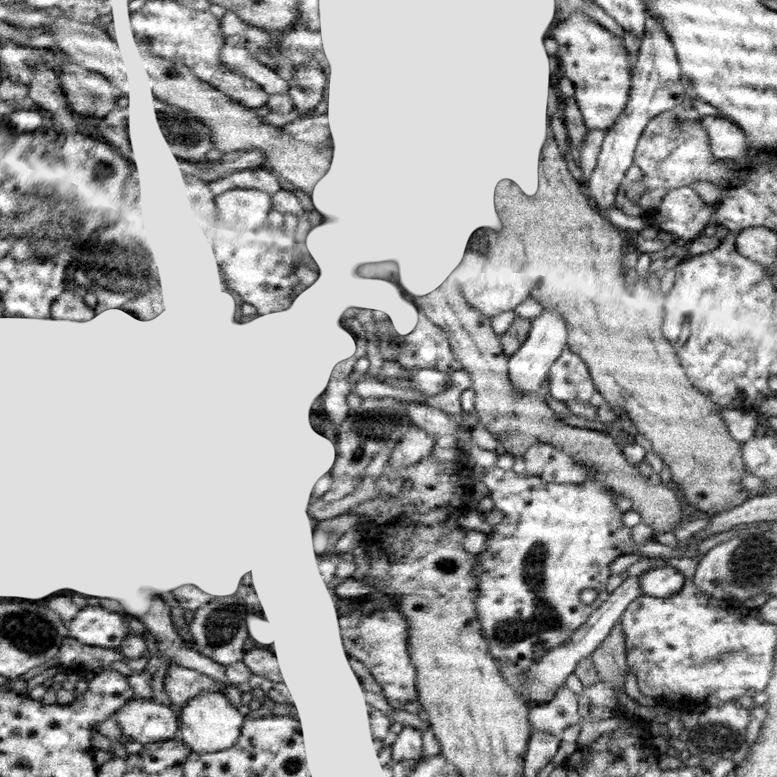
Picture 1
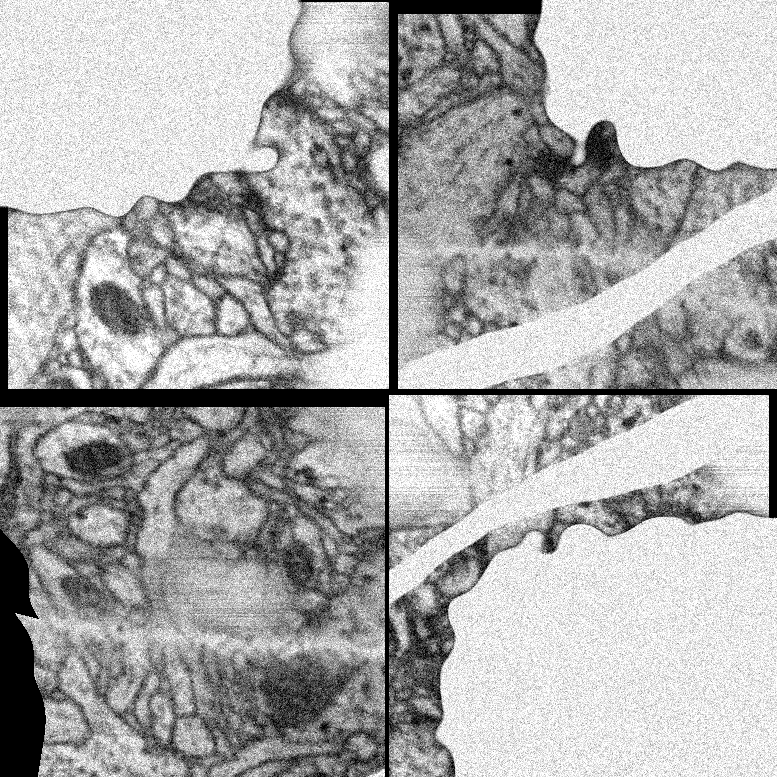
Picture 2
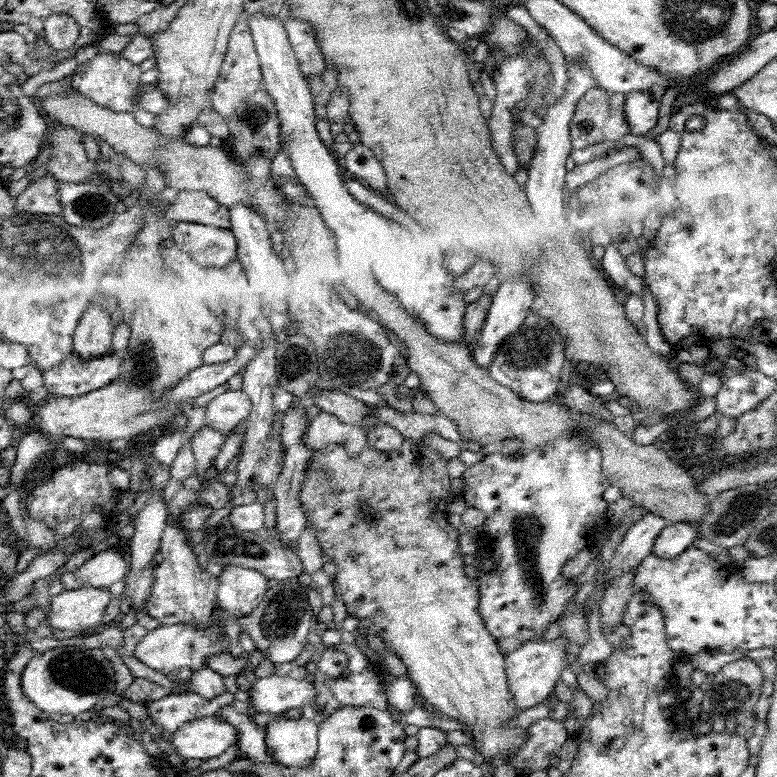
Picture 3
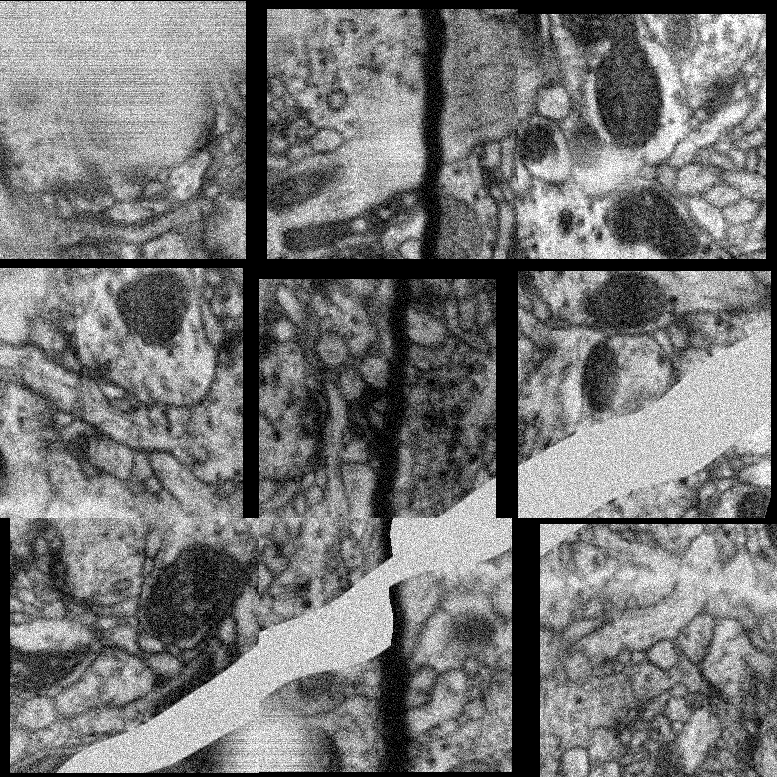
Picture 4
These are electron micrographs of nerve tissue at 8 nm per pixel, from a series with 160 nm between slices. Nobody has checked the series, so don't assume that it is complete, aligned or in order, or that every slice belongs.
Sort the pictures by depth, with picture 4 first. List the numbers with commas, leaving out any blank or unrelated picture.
4, 1, 3, 2

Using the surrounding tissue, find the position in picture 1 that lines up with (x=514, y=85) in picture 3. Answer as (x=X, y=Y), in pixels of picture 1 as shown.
(x=588, y=95)

